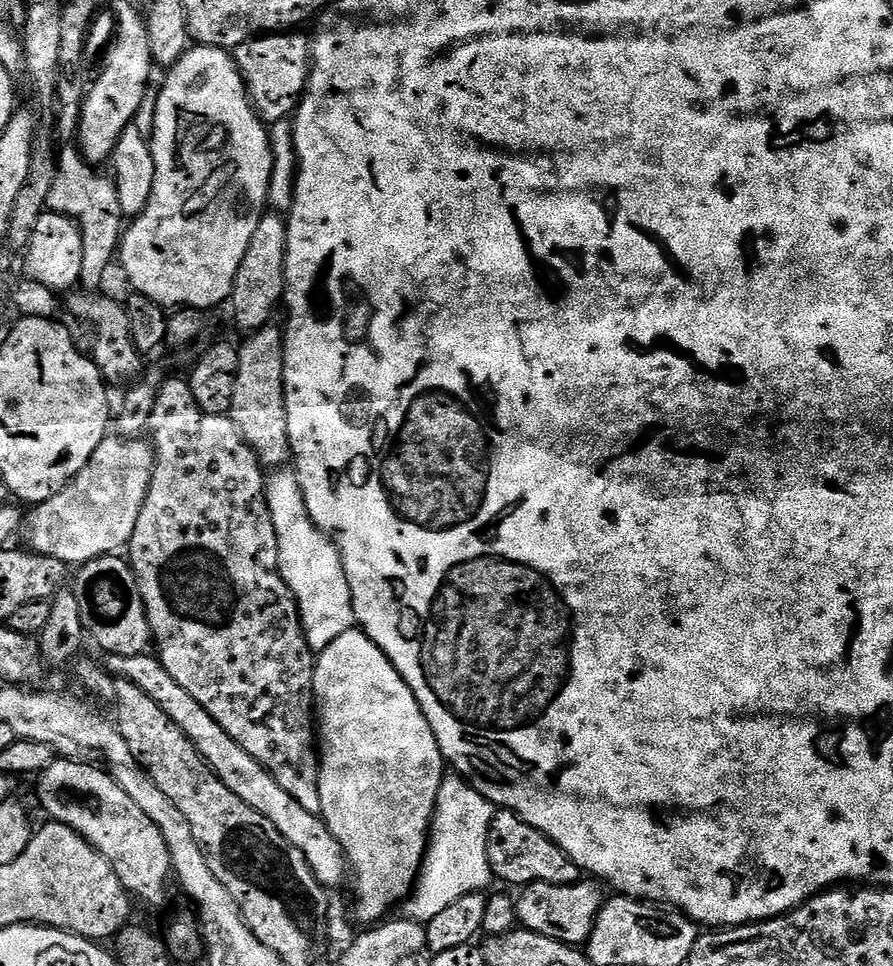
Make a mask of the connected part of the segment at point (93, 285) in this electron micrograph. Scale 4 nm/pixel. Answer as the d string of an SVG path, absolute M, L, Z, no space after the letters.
M68 146L59 153L56 165L56 181L50 186L47 211L70 218L80 227L82 234L82 274L79 287L84 290L100 290L108 267L114 264L120 251L120 241L126 231L126 217L118 203L116 181L111 175L103 176L100 170L89 164L79 147Z

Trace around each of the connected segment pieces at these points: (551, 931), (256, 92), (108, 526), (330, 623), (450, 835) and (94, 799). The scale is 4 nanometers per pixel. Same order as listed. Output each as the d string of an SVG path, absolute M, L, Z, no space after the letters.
M588 878L581 879L579 884L529 884L521 891L524 892L521 896L515 897L516 916L523 927L546 934L546 938L554 938L563 944L584 946L604 905L606 892L603 891L605 889L599 883Z
M281 30L271 34L261 34L248 41L247 44L240 44L234 49L234 59L237 66L240 67L240 72L244 75L244 83L248 85L248 94L252 97L252 106L256 109L256 113L260 116L265 124L271 126L279 120L287 120L295 113L296 108L300 105L300 97L304 95L304 87L308 84L308 76L312 73L312 42L306 35L303 36L303 31L300 30Z
M109 434L105 436L103 442L98 446L98 450L94 450L94 454L90 458L90 462L86 462L86 466L83 468L83 470L80 473L78 473L77 476L74 477L73 480L69 482L68 485L64 487L64 489L61 490L61 492L59 492L58 494L54 494L44 504L35 505L35 508L31 511L33 512L32 517L30 517L30 515L27 517L26 534L28 532L28 540L30 543L32 543L32 544L29 544L31 551L38 552L40 553L41 556L49 556L50 558L58 558L64 564L69 565L69 566L79 566L79 565L85 564L86 562L90 562L94 558L98 558L99 556L111 556L113 554L119 553L121 550L127 549L129 542L132 540L132 535L134 534L134 526L138 526L138 514L142 514L142 502L146 502L146 494L150 490L150 482L152 481L152 475L154 474L155 469L156 469L156 454L151 443L149 443L147 439L137 438L134 440L126 440L124 439L123 436L119 434Z
M273 471L267 481L266 491L270 506L270 518L274 518L274 530L278 534L280 573L286 586L290 586L294 598L300 604L300 621L304 627L308 645L312 648L313 653L319 654L326 650L326 646L330 646L330 642L334 642L334 638L342 638L342 634L353 631L356 624L350 582L346 578L346 570L342 566L340 549L310 518L310 514L306 510L302 486L298 482L295 471Z
M459 774L445 775L442 786L438 790L436 812L432 815L432 831L428 842L428 853L424 856L424 864L420 867L420 874L416 877L414 894L406 900L408 904L407 919L416 920L427 925L442 910L447 910L458 902L458 898L466 898L466 894L484 892L488 883L493 883L492 867L486 854L486 838L490 834L490 822L496 816L497 809L485 796L472 787Z
M53 759L52 764L39 773L36 792L40 795L40 804L49 812L51 819L58 824L70 826L82 839L88 840L112 864L118 878L133 897L141 896L148 904L160 904L164 900L164 891L168 888L168 879L173 879L172 855L162 836L162 830L146 818L138 802L114 782L114 778L103 767L94 764L80 764L76 760Z

